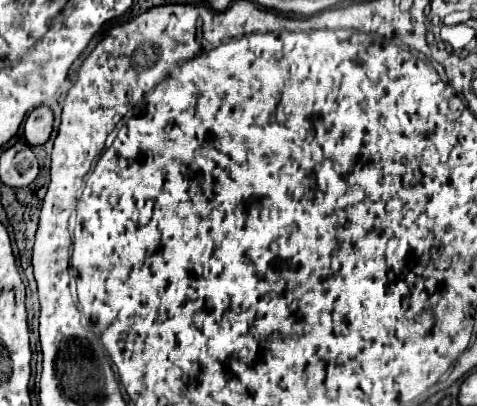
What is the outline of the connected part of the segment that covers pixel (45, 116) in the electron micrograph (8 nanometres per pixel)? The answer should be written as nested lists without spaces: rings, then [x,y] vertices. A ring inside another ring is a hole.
[[[36,107],[24,123],[24,137],[30,145],[44,145],[54,129],[54,113],[50,107]]]

